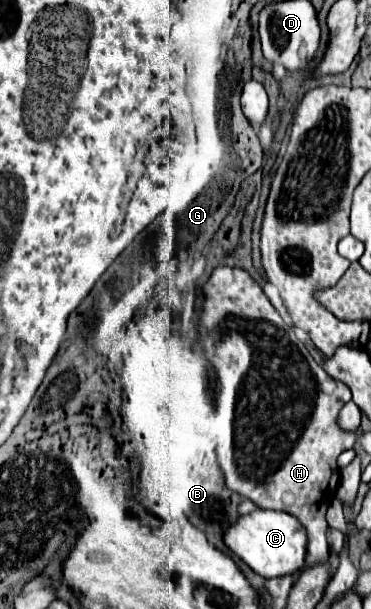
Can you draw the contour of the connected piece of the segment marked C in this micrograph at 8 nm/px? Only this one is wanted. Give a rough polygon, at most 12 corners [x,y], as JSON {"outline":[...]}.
{"outline":[[285,511],[239,517],[223,539],[267,579],[301,571],[307,529]]}

